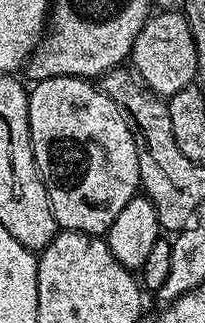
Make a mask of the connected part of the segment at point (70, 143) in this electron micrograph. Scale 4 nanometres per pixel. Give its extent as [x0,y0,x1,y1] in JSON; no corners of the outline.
[28,75,141,236]

